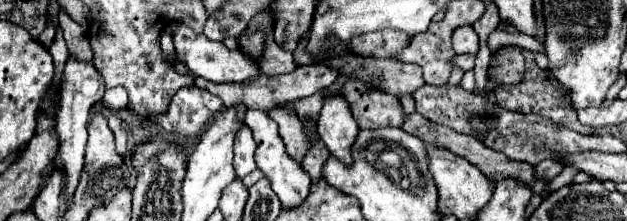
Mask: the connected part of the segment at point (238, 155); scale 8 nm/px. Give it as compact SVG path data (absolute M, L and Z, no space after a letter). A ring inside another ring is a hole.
M242 125L242 129L234 139L234 169L240 179L256 169L254 151L256 151L256 143L252 139L252 131L250 127Z

